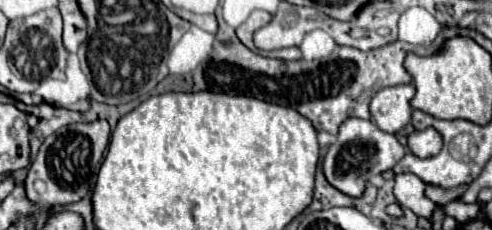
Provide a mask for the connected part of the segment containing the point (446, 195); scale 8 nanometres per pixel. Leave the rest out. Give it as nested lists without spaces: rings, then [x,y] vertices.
[[[464,184],[454,189],[444,190],[438,186],[427,185],[424,194],[436,204],[444,204],[461,197],[466,192],[467,186],[469,185]]]

